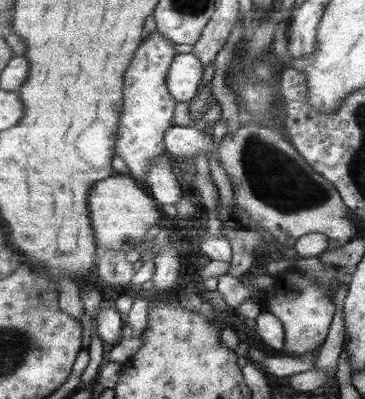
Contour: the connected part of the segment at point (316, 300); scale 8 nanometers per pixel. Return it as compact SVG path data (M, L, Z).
M295 267L287 268L276 280L274 287L261 298L260 305L281 321L285 332L283 350L288 354L301 355L321 347L335 315L333 296L319 289L303 270Z

